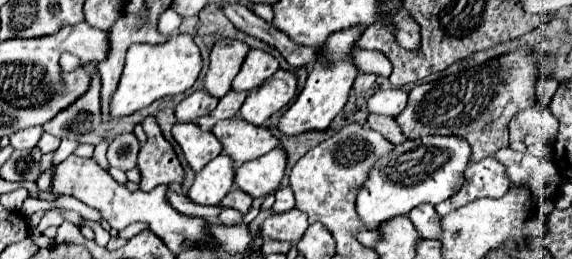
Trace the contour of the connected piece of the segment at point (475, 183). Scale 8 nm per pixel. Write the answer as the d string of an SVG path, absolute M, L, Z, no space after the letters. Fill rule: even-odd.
M485 158L479 162L471 162L465 170L463 188L437 204L435 210L439 216L447 216L449 212L477 200L477 198L501 198L509 190L509 180L505 176L505 166L495 158Z

